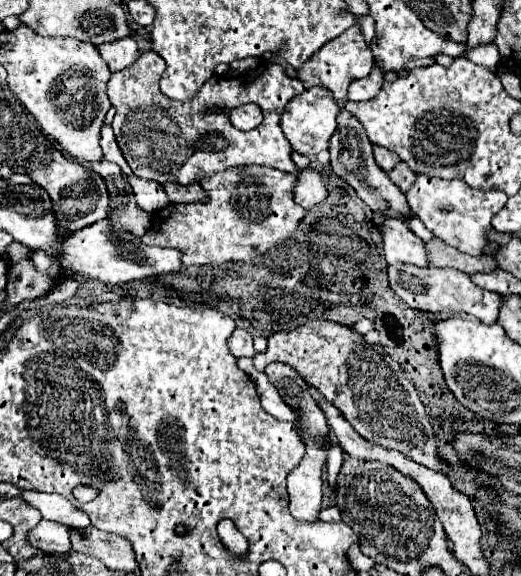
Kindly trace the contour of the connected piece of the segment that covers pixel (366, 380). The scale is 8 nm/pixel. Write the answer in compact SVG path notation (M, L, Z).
M314 319L292 331L278 331L268 337L268 349L254 357L254 367L264 371L272 361L292 365L306 383L312 383L328 401L338 405L346 421L370 443L396 449L428 469L450 475L450 465L438 455L438 437L432 429L432 419L414 383L382 345L364 343L364 335L350 325Z

